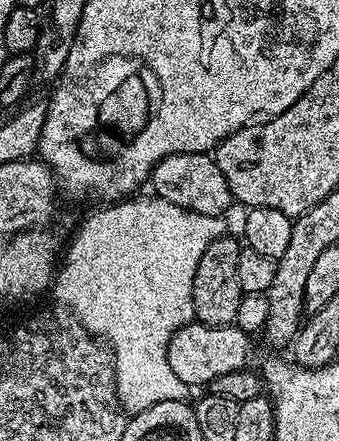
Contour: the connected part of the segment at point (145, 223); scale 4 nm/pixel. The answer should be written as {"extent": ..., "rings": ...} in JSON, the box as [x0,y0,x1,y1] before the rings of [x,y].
{"extent":[65,196,227,416],"rings":[[[130,196],[125,200],[118,200],[107,205],[105,209],[110,214],[110,218],[102,218],[102,234],[86,234],[86,242],[78,242],[78,278],[80,278],[78,298],[74,298],[74,302],[65,307],[77,316],[80,324],[84,324],[86,331],[108,347],[114,360],[114,387],[118,393],[118,400],[122,404],[123,411],[130,416],[139,414],[144,408],[152,408],[152,404],[160,404],[164,400],[183,400],[187,397],[188,387],[184,384],[184,380],[180,380],[180,376],[172,372],[172,364],[168,364],[168,344],[181,326],[191,325],[195,321],[192,284],[196,276],[196,264],[200,264],[200,256],[204,256],[208,244],[212,244],[212,240],[221,238],[227,233],[225,217],[197,214],[157,196],[138,197]]]}

